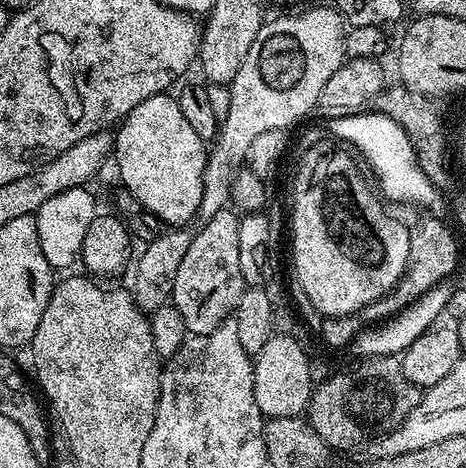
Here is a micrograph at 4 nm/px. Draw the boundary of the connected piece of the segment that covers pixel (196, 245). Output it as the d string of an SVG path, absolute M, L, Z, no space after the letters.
M225 209L214 213L203 224L201 231L197 230L190 241L190 249L186 249L186 257L182 257L182 265L178 265L178 273L174 273L174 285L170 303L179 313L184 330L189 336L214 333L218 325L222 325L235 312L238 301L246 286L242 277L242 265L238 265L238 229L241 216L235 210Z

